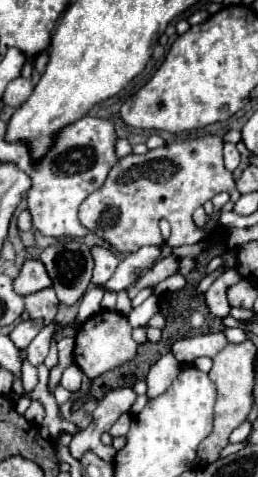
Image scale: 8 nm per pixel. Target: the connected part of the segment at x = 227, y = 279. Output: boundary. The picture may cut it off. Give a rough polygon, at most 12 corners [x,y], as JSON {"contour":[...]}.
{"contour":[[235,269],[225,271],[207,289],[207,307],[225,319],[231,305],[227,289],[241,281]]}

